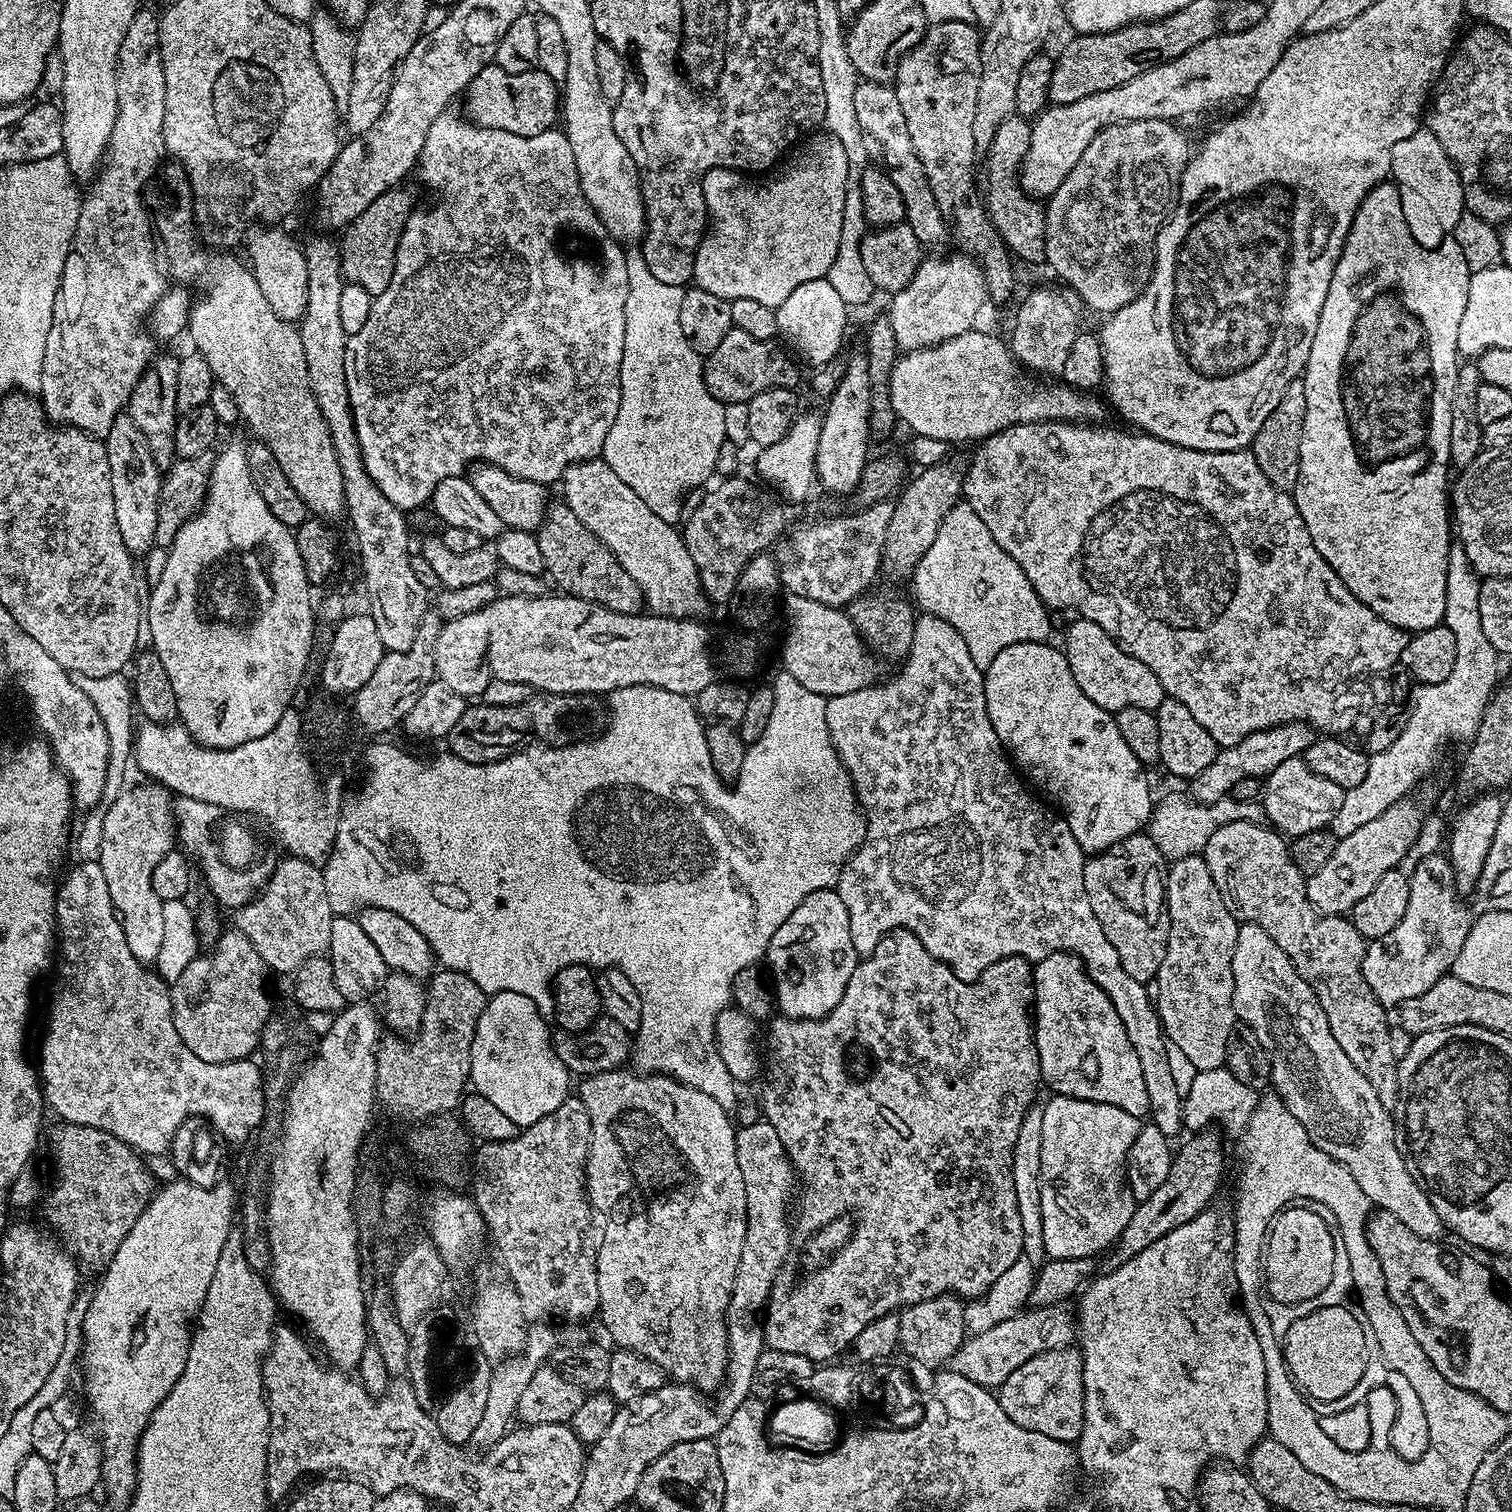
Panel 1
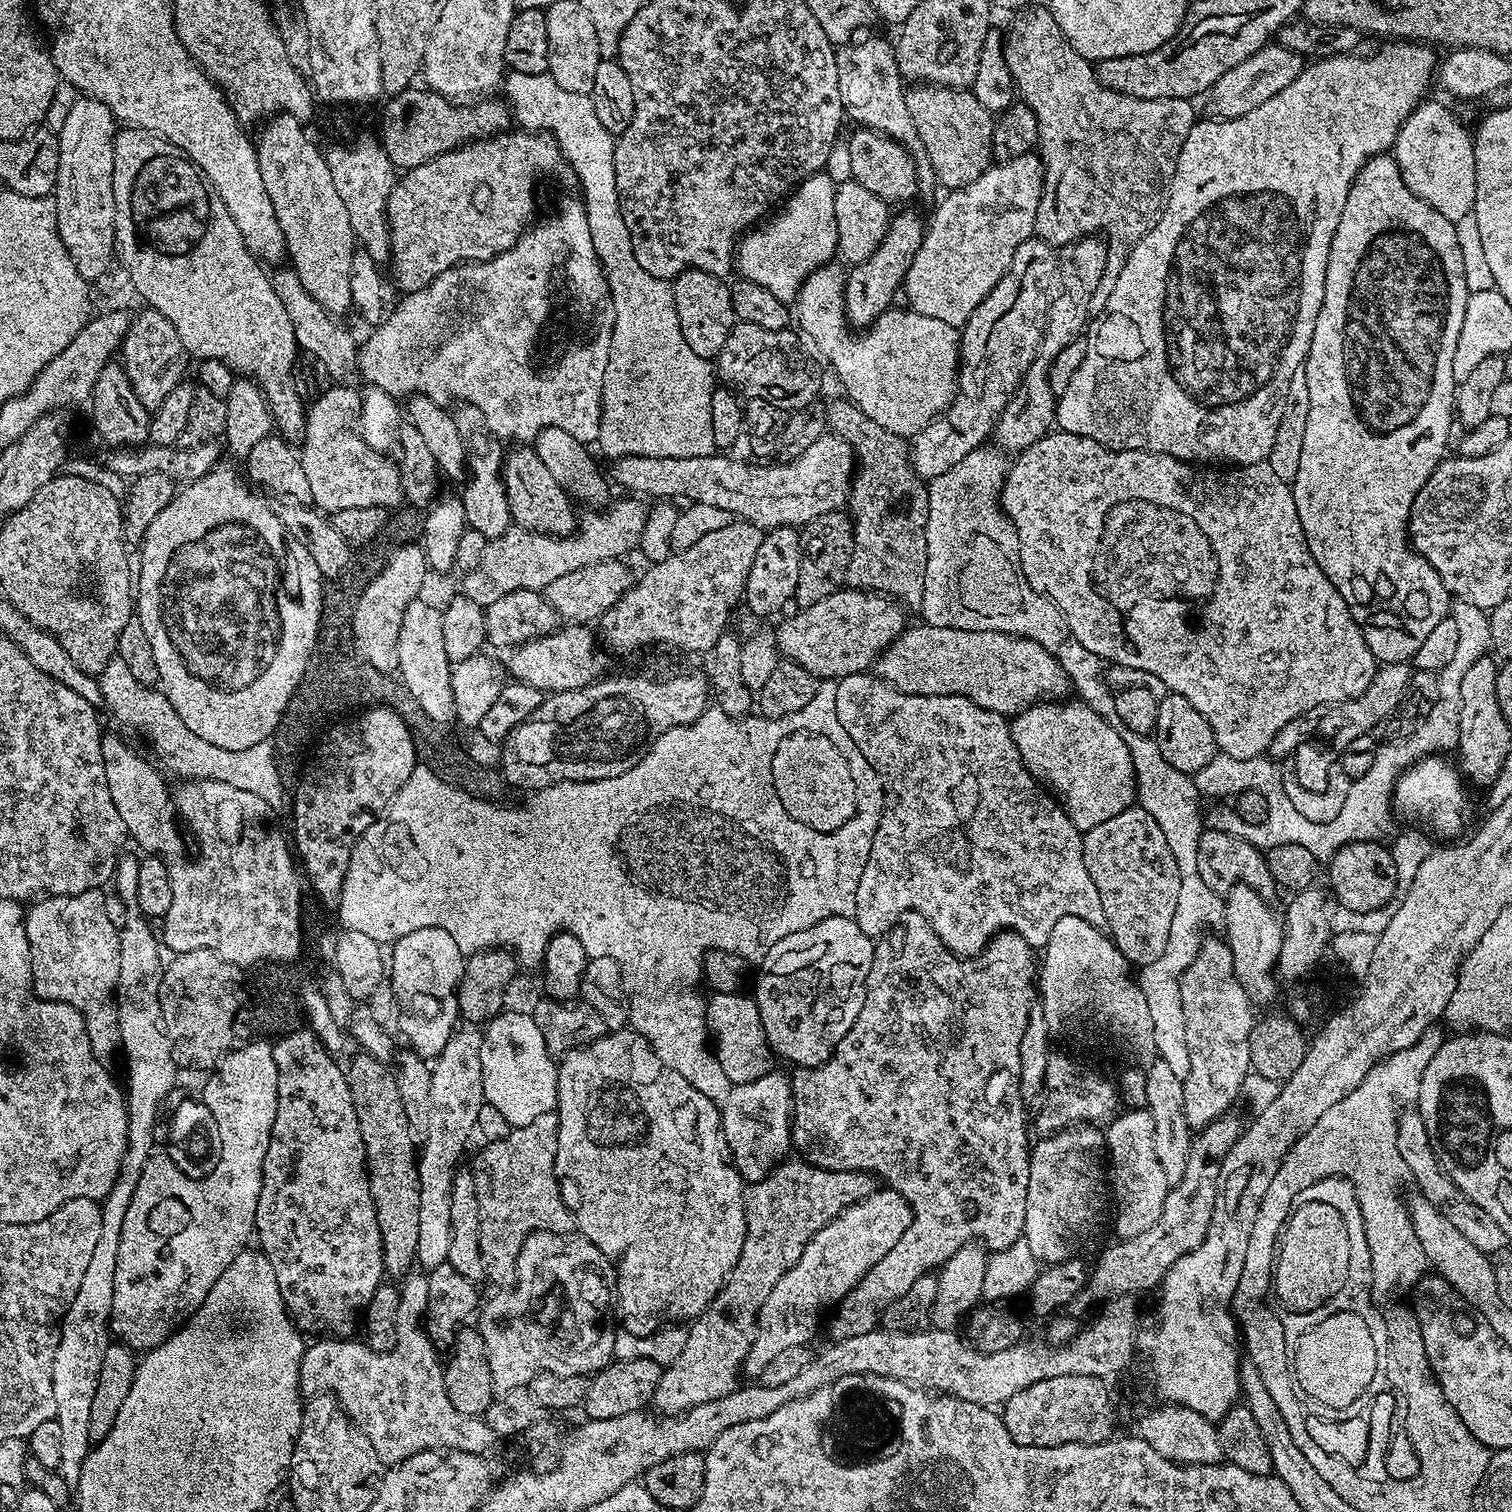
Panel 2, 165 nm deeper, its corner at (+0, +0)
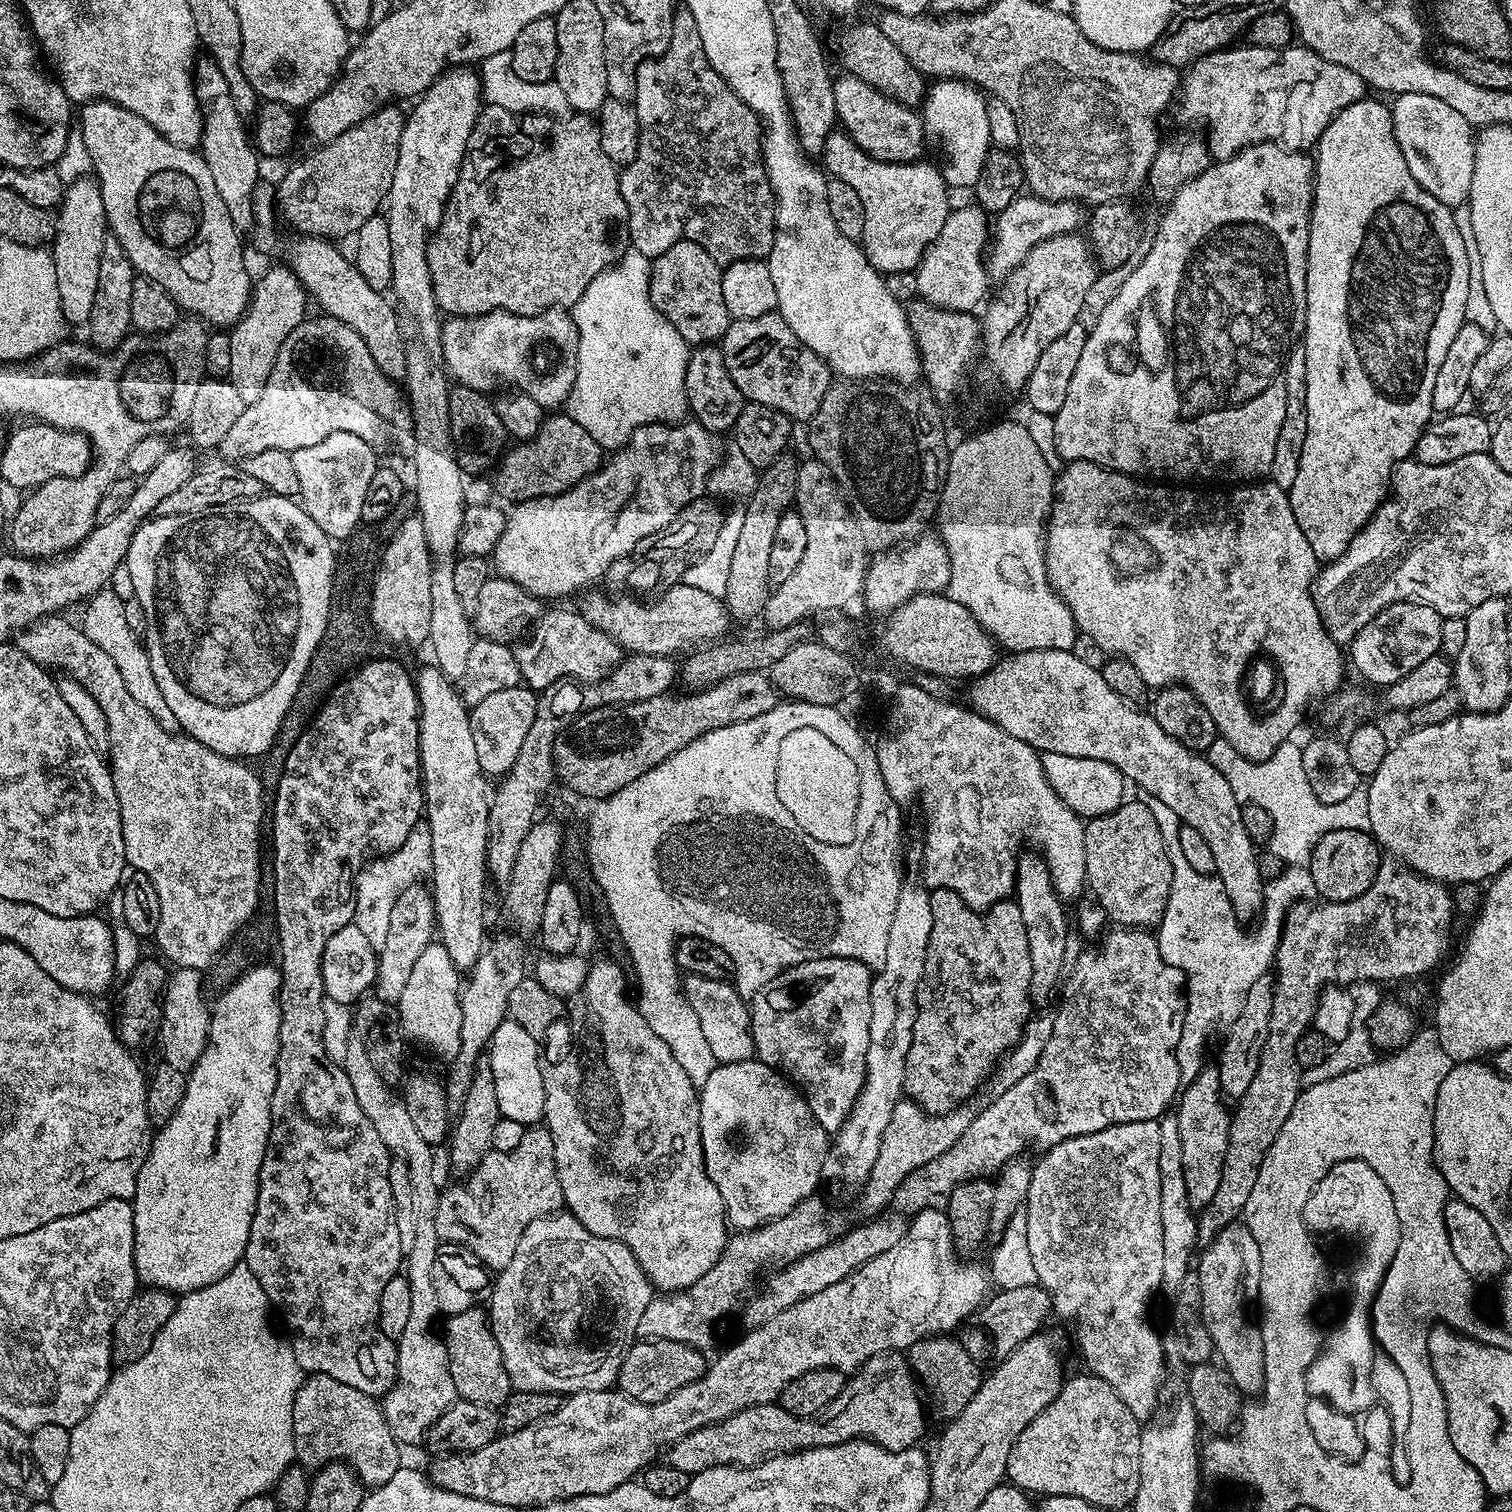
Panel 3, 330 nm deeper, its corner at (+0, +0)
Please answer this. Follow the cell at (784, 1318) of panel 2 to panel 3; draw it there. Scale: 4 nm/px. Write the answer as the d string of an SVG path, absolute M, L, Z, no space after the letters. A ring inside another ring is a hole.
M927 1208L921 1212L917 1212L911 1217L906 1234L898 1242L898 1246L890 1246L890 1250L886 1250L886 1254L878 1254L876 1258L870 1258L856 1272L851 1272L846 1278L842 1278L842 1282L834 1282L834 1286L826 1286L826 1290L818 1290L816 1294L810 1294L806 1298L802 1298L798 1302L794 1302L794 1306L790 1306L786 1310L782 1310L782 1314L774 1314L774 1318L770 1318L764 1324L759 1324L757 1328L745 1331L744 1337L737 1344L732 1344L716 1361L709 1363L704 1369L702 1378L698 1378L694 1382L690 1382L686 1386L682 1386L682 1390L678 1390L674 1394L670 1394L662 1402L654 1402L647 1404L646 1402L638 1402L634 1398L625 1396L619 1390L609 1390L606 1392L573 1392L561 1403L558 1410L554 1410L554 1414L550 1414L546 1418L539 1420L537 1424L526 1426L517 1432L501 1434L496 1439L491 1440L486 1446L482 1446L476 1452L450 1452L447 1454L437 1455L436 1461L432 1464L432 1472L430 1471L430 1479L433 1484L439 1488L445 1488L451 1492L457 1492L463 1496L470 1498L482 1498L486 1502L494 1502L502 1506L518 1506L522 1510L531 1510L539 1504L548 1504L552 1500L569 1500L575 1496L585 1496L586 1494L606 1494L610 1490L614 1490L618 1486L629 1483L635 1474L643 1473L644 1469L653 1463L656 1456L665 1451L669 1446L676 1443L686 1434L690 1434L699 1428L705 1428L707 1424L717 1424L719 1420L730 1418L734 1414L738 1414L742 1410L746 1410L750 1406L758 1406L759 1404L770 1404L780 1399L780 1392L794 1378L798 1378L802 1374L806 1374L810 1370L818 1370L819 1368L836 1368L842 1373L855 1373L864 1363L872 1356L883 1356L885 1354L896 1354L901 1350L907 1350L910 1346L914 1346L914 1342L924 1340L927 1336L935 1336L937 1334L952 1334L957 1330L956 1327L967 1318L968 1315L975 1313L980 1305L988 1299L990 1295L990 1276L980 1264L967 1264L967 1259L958 1258L956 1244L952 1238L951 1224L948 1221L947 1214L944 1210L938 1208Z

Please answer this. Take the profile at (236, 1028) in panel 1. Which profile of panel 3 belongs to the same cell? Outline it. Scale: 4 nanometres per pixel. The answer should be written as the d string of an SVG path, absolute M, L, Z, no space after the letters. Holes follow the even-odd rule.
M176 968L169 975L167 984L164 985L162 997L162 1015L158 1021L158 1033L160 1032L160 1052L163 1063L174 1066L174 1070L182 1070L185 1074L191 1072L198 1062L202 1050L208 1045L208 1021L210 1008L204 1005L204 984L200 981L201 973L194 968Z

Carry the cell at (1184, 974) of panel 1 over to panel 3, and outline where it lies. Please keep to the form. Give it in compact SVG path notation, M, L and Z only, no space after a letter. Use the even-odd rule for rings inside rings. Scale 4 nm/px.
M1201 1067L1199 1074L1179 1093L1178 1103L1174 1108L1178 1134L1182 1138L1182 1170L1186 1174L1186 1192L1190 1194L1190 1206L1197 1210L1203 1210L1207 1206L1218 1190L1218 1182L1222 1182L1222 1166L1226 1162L1228 1135L1232 1125L1230 1108L1224 1105L1226 1100L1220 1091L1219 1071L1215 1067L1208 1067Z

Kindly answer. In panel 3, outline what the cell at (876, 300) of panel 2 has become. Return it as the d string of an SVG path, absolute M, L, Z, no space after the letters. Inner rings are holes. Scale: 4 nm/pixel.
M833 130L826 138L822 153L823 160L823 171L831 179L850 182L850 186L854 186L854 191L858 193L858 198L862 202L864 221L859 243L870 266L874 266L881 274L911 272L919 268L921 260L924 259L925 248L936 241L950 211L950 203L948 204L950 189L939 167L935 163L895 164L875 160L863 152L843 130Z

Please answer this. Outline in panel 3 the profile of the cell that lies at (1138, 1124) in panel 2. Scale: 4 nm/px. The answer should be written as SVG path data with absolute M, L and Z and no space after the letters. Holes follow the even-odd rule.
M1159 1120L1146 1122L1126 1122L1115 1124L1106 1130L1098 1130L1094 1134L1082 1134L1078 1138L1066 1138L1066 1142L1058 1142L1047 1149L1040 1161L1032 1164L1032 1177L1026 1207L1023 1209L1026 1218L1026 1243L1030 1245L1030 1258L1034 1261L1036 1282L1041 1284L1050 1294L1052 1311L1064 1320L1072 1320L1076 1327L1076 1340L1080 1343L1080 1352L1088 1363L1087 1371L1102 1377L1108 1385L1126 1402L1130 1414L1144 1422L1152 1412L1152 1403L1156 1396L1152 1393L1152 1384L1160 1384L1164 1380L1164 1348L1160 1345L1160 1336L1148 1317L1148 1307L1152 1304L1152 1295L1162 1288L1162 1182L1158 1174L1158 1154L1161 1153L1162 1130Z

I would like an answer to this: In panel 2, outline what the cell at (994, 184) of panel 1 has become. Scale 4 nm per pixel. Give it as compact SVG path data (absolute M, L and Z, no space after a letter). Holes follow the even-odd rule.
M912 86L907 89L906 106L924 147L923 155L932 163L939 187L955 190L974 182L993 163L994 114L976 101L971 90L939 86Z

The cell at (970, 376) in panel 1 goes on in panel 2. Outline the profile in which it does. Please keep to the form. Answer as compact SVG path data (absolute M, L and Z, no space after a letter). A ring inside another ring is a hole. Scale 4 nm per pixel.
M825 266L812 273L811 276L805 280L804 285L800 287L798 293L798 305L800 304L800 316L798 312L798 324L804 327L803 335L816 343L815 351L819 353L821 357L825 356L826 359L832 363L832 368L836 371L836 376L838 379L844 383L844 388L846 391L847 399L851 400L853 404L857 404L862 410L862 414L866 414L866 418L870 418L874 422L878 422L878 426L882 426L886 430L890 430L894 434L905 438L911 438L925 428L931 420L935 420L941 412L947 411L949 405L953 400L956 399L956 377L958 375L958 365L960 363L960 349L958 347L958 332L953 325L942 322L938 318L930 318L929 316L924 316L920 312L913 312L911 310L905 310L905 312L896 312L897 310L889 310L883 312L878 319L872 321L870 327L864 332L856 341L852 341L852 336L848 333L848 328L850 329L850 321L844 310L844 280L836 272L831 272L831 267Z

